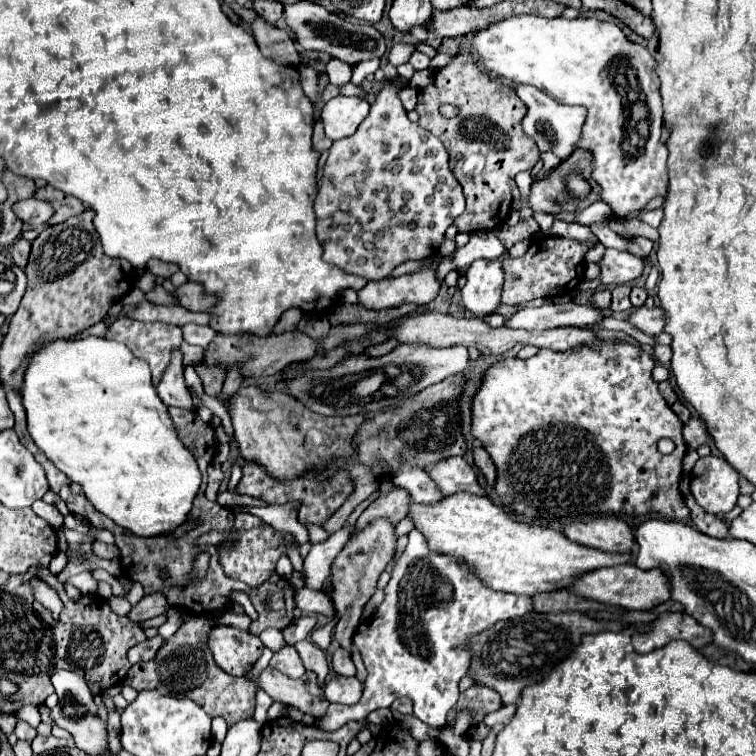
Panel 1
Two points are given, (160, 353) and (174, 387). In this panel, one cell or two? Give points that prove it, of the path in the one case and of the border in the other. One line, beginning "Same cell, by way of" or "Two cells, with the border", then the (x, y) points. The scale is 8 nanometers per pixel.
Two cells, with the border (156, 388), (159, 386), (159, 383), (161, 382), (162, 376), (165, 374), (165, 371), (169, 368), (173, 351), (179, 350)

